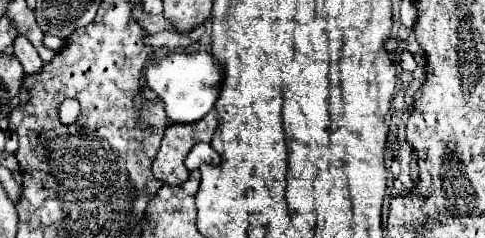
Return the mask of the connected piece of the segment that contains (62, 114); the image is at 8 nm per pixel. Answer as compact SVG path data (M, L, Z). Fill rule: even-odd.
M75 99L64 100L63 104L59 107L59 117L61 122L69 124L69 122L75 122L75 118L79 116L81 111L80 104Z

